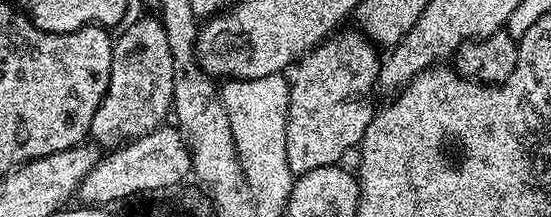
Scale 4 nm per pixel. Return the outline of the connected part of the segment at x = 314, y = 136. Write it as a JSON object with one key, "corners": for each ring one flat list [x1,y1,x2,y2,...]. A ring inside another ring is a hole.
{"corners":[[355,29,353,30,354,31,348,30,345,34,340,34,341,32,333,33,331,37,304,55,295,67,295,70,297,69,296,75,291,75,288,88,288,119,286,120,286,160,288,161,288,167,292,169,293,175,299,176,308,172,314,172,314,168,326,168,327,166,337,165,337,163,341,161,340,157,342,157,347,150,355,151,357,147,359,147,366,128,372,123,374,113,374,105,372,106,372,89,374,91,377,89,380,80,380,63,382,58,381,55,376,55,376,53,378,53,377,47,369,42,363,33,357,32]]}

